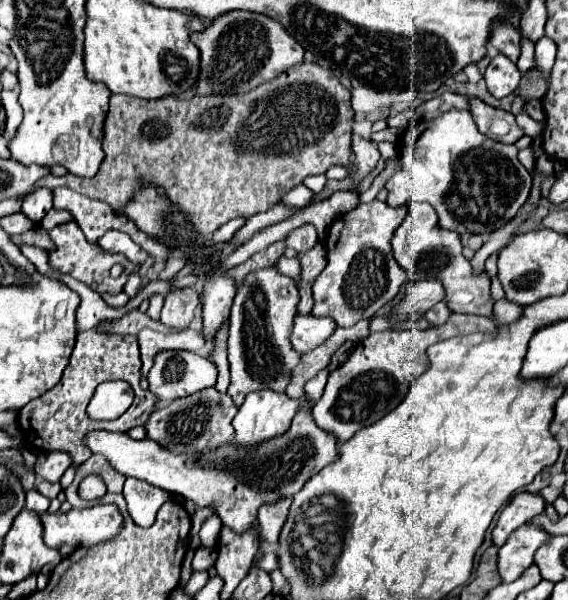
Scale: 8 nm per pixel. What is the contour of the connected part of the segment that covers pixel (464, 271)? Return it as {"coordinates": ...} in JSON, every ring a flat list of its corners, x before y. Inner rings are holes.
{"coordinates":[[412,202,408,206,408,214,404,222,396,228,392,236,392,250,394,258,406,268,408,276,412,282,418,280,438,280,444,286,446,298,450,300,450,310,460,312,460,314,480,314,480,316,492,316,494,314,494,298,490,294,490,278,486,270,476,274,472,270,470,260,462,254,464,246,460,240,460,234,456,230,446,230,440,228,438,224,438,214,434,208,426,202],[464,290,466,298,458,300,454,292]]}

